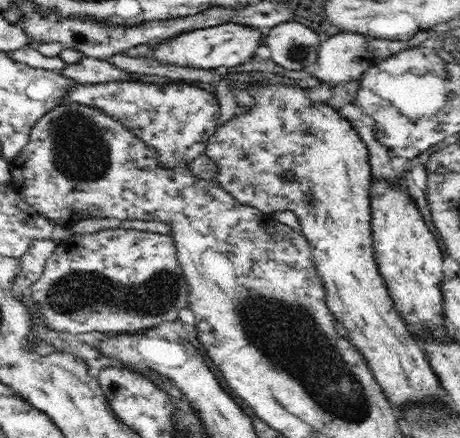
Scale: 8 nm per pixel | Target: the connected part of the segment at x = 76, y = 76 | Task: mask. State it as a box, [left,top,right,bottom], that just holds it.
[60,56,131,85]

